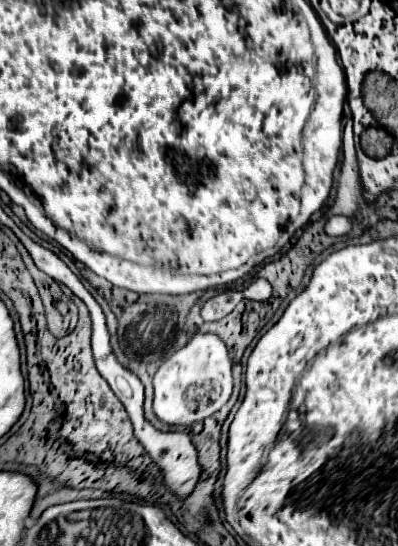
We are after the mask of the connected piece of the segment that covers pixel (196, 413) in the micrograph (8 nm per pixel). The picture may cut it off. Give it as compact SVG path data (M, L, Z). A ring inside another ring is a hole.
M195 333L185 347L161 363L153 377L155 415L167 425L191 425L217 413L231 397L231 359L225 343L215 333Z

